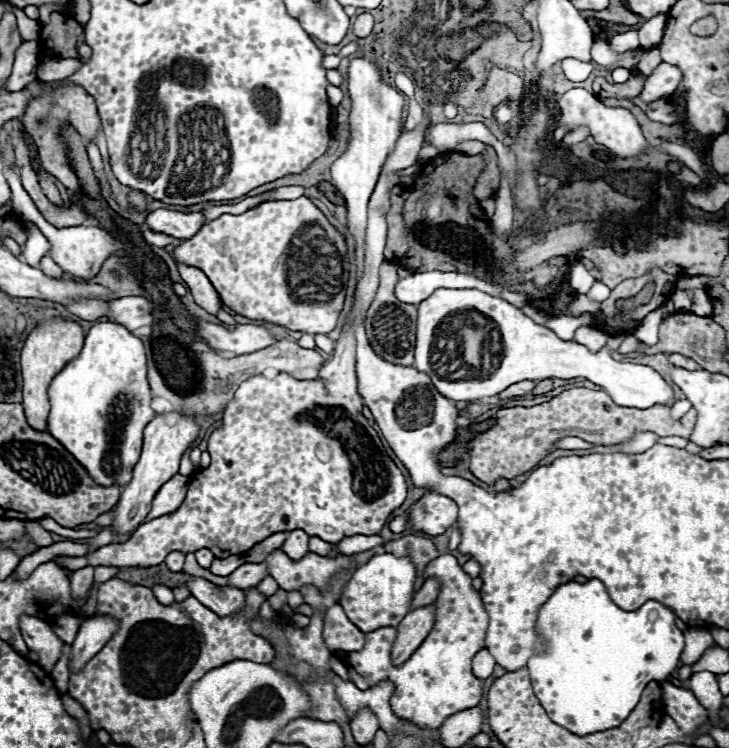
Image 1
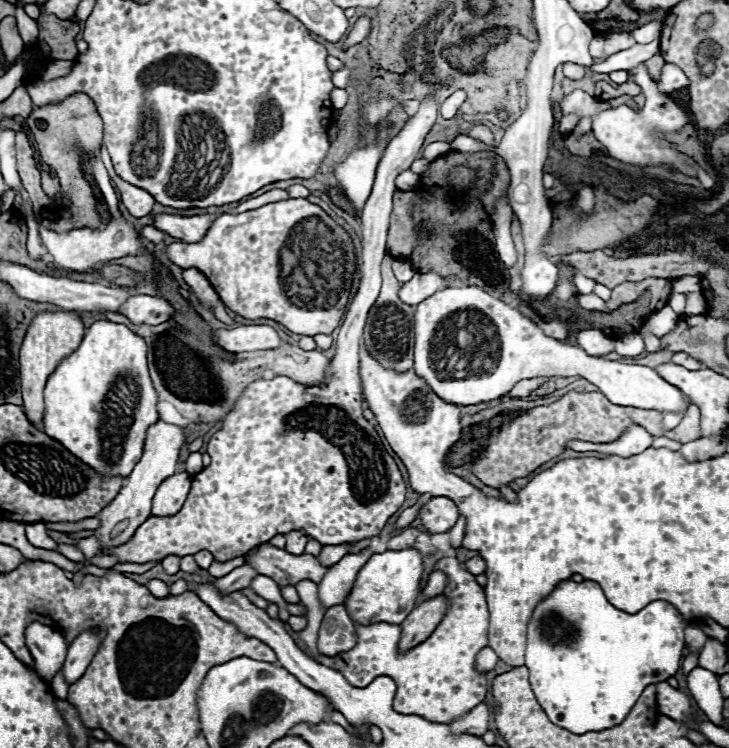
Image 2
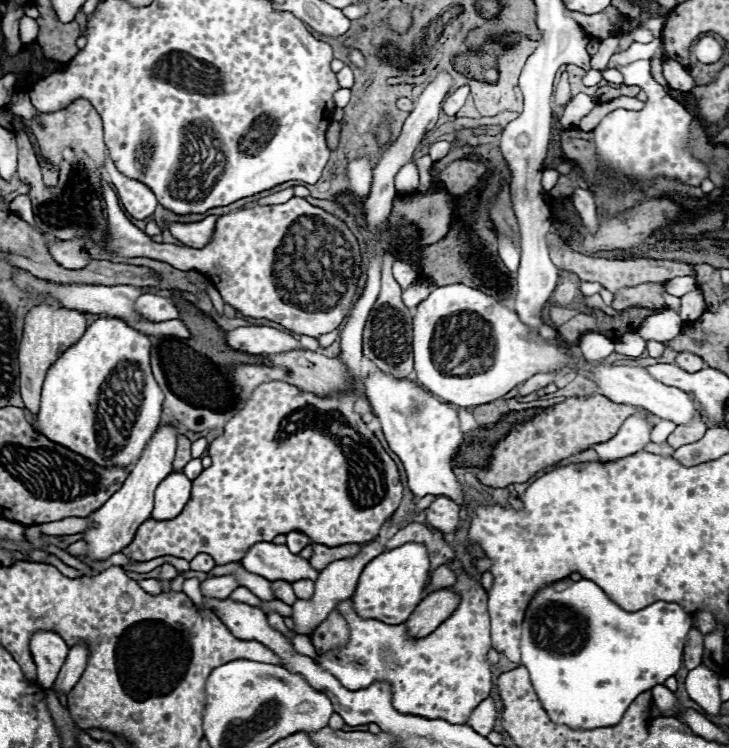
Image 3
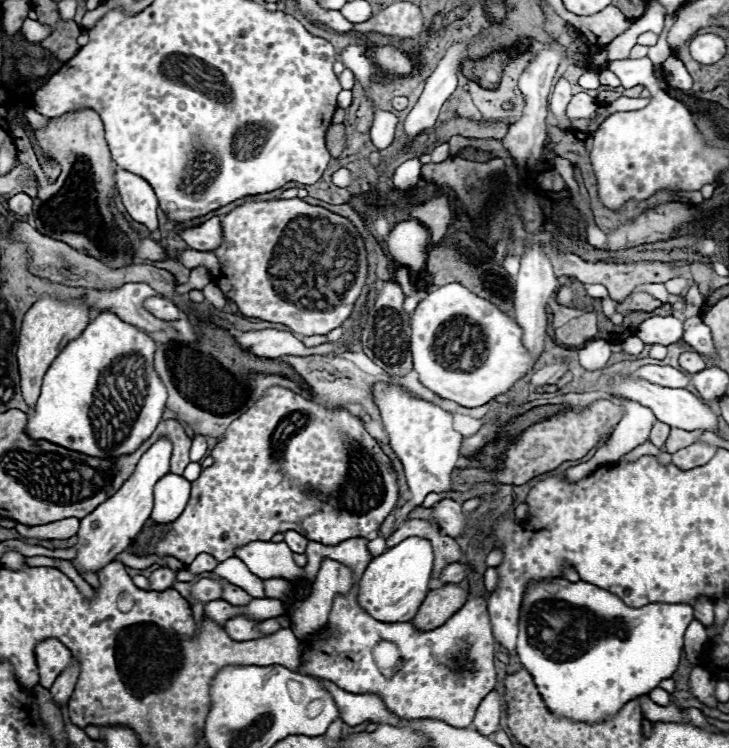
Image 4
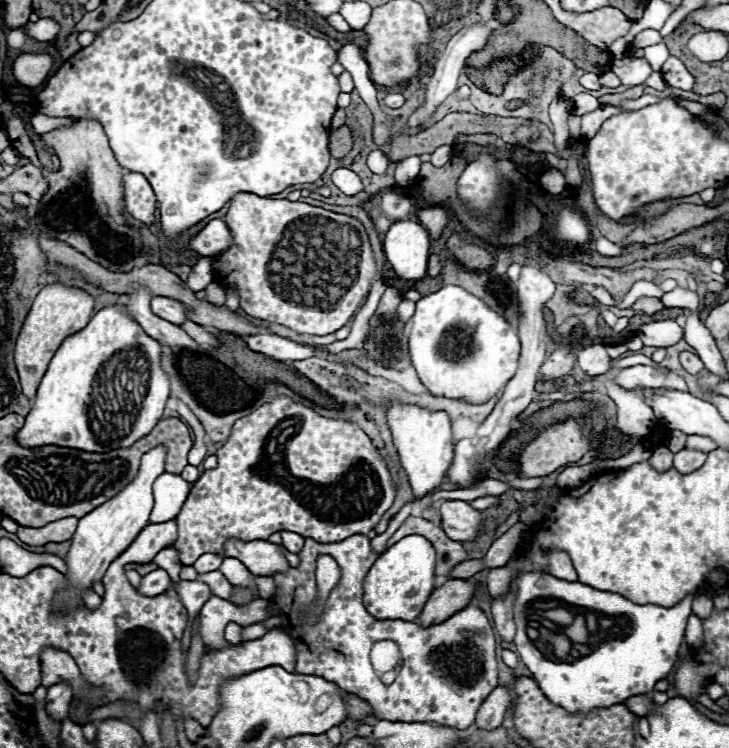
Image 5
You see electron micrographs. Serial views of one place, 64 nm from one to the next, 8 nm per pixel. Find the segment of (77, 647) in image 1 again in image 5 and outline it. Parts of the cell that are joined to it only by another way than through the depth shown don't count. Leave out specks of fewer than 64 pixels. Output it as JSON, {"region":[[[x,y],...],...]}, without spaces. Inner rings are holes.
{"region":[[[62,682],[62,684],[54,684],[48,688],[48,696],[46,696],[46,712],[52,720],[62,722],[66,718],[70,718],[70,704],[72,704],[72,690],[70,684]]]}

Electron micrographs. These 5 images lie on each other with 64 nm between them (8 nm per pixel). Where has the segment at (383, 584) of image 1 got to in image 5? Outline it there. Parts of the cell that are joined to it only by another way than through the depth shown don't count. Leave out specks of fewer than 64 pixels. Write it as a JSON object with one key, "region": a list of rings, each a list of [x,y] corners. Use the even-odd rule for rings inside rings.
{"region":[[[406,536],[378,556],[364,580],[364,606],[378,620],[416,620],[434,590],[434,548],[418,536]]]}

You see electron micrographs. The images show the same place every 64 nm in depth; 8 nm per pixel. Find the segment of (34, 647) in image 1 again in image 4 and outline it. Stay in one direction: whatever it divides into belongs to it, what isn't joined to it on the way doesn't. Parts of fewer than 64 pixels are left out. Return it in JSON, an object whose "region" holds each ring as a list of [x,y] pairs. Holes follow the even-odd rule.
{"region":[[[44,640],[36,646],[36,662],[40,672],[40,686],[50,688],[62,670],[72,666],[72,654],[58,640]]]}

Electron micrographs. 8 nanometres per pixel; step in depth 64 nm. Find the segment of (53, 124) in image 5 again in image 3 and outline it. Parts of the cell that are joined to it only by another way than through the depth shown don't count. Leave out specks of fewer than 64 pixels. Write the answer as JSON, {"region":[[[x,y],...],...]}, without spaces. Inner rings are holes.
{"region":[[[26,92],[14,94],[14,96],[12,96],[12,102],[6,106],[6,110],[14,112],[14,114],[20,114],[20,116],[26,118],[26,120],[38,116],[38,112],[36,112],[36,108],[30,104],[30,98],[26,96]]]}

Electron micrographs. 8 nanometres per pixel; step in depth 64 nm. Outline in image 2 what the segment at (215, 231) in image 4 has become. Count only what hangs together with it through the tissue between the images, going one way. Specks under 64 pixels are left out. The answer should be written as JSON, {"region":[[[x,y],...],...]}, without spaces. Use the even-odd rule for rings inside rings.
{"region":[[[160,214],[154,220],[154,226],[158,230],[182,240],[182,242],[200,242],[206,236],[206,230],[210,228],[210,222],[214,222],[216,216],[204,214],[204,216],[170,216],[170,214]]]}

